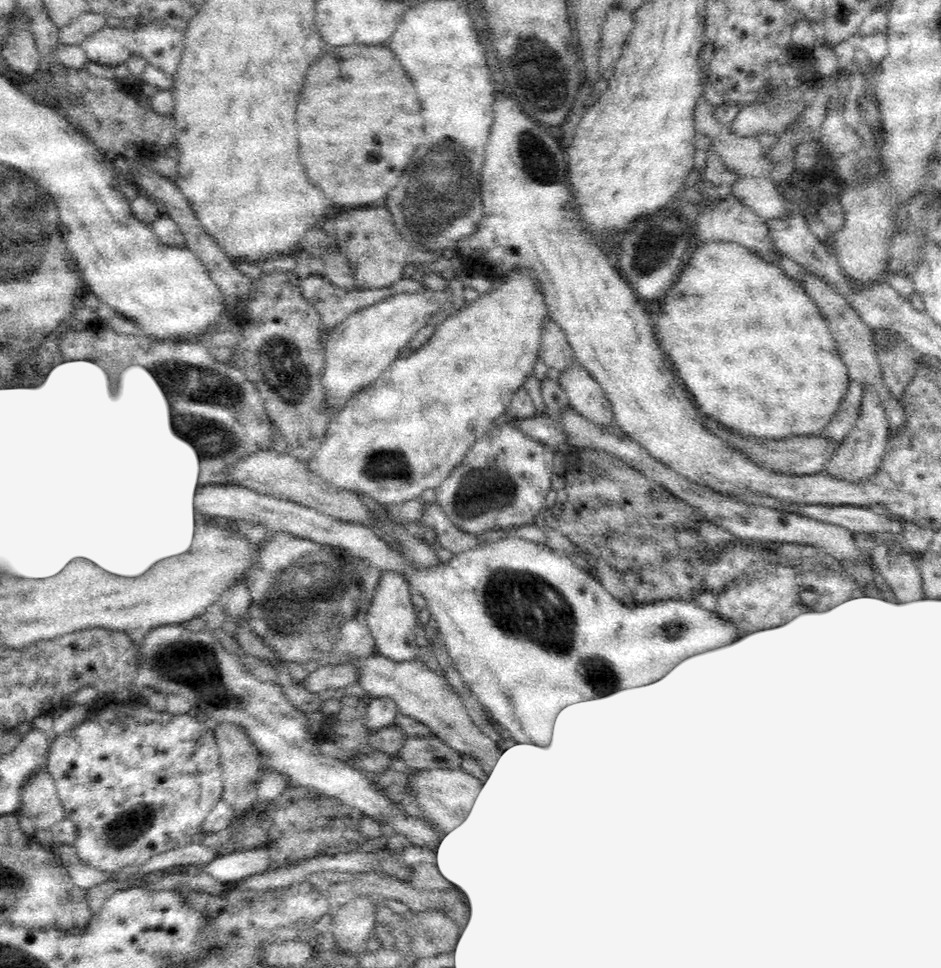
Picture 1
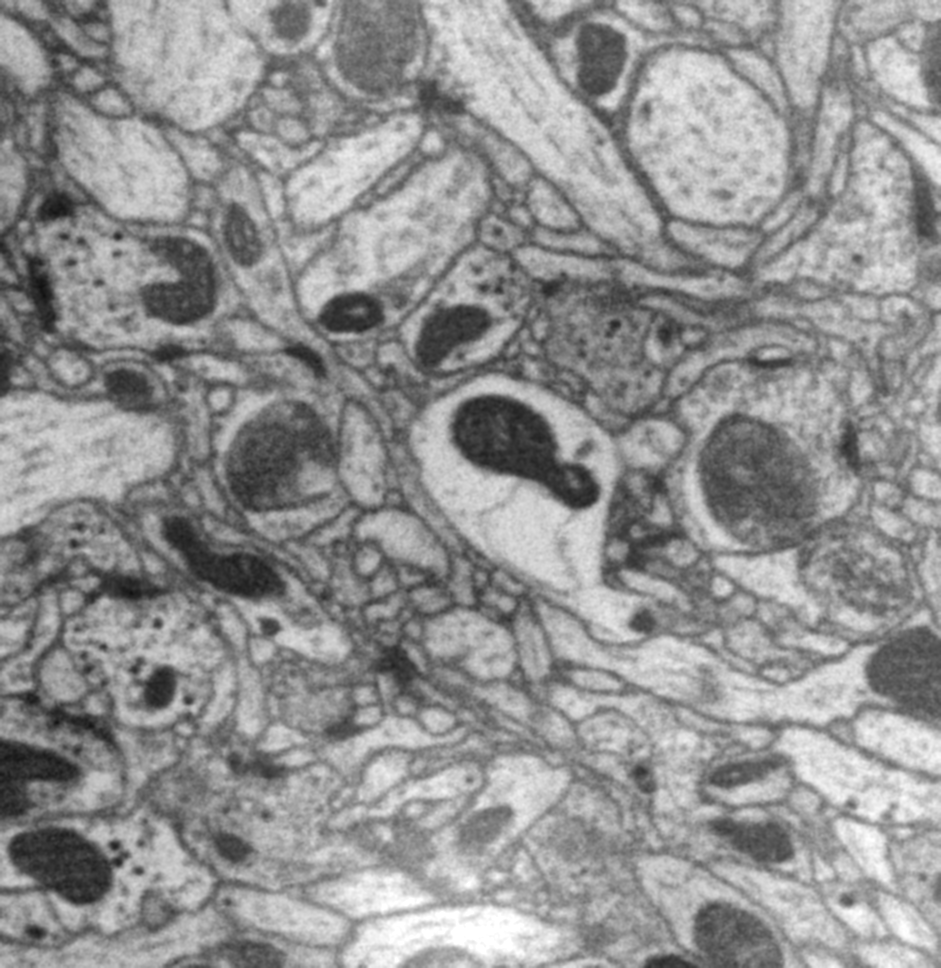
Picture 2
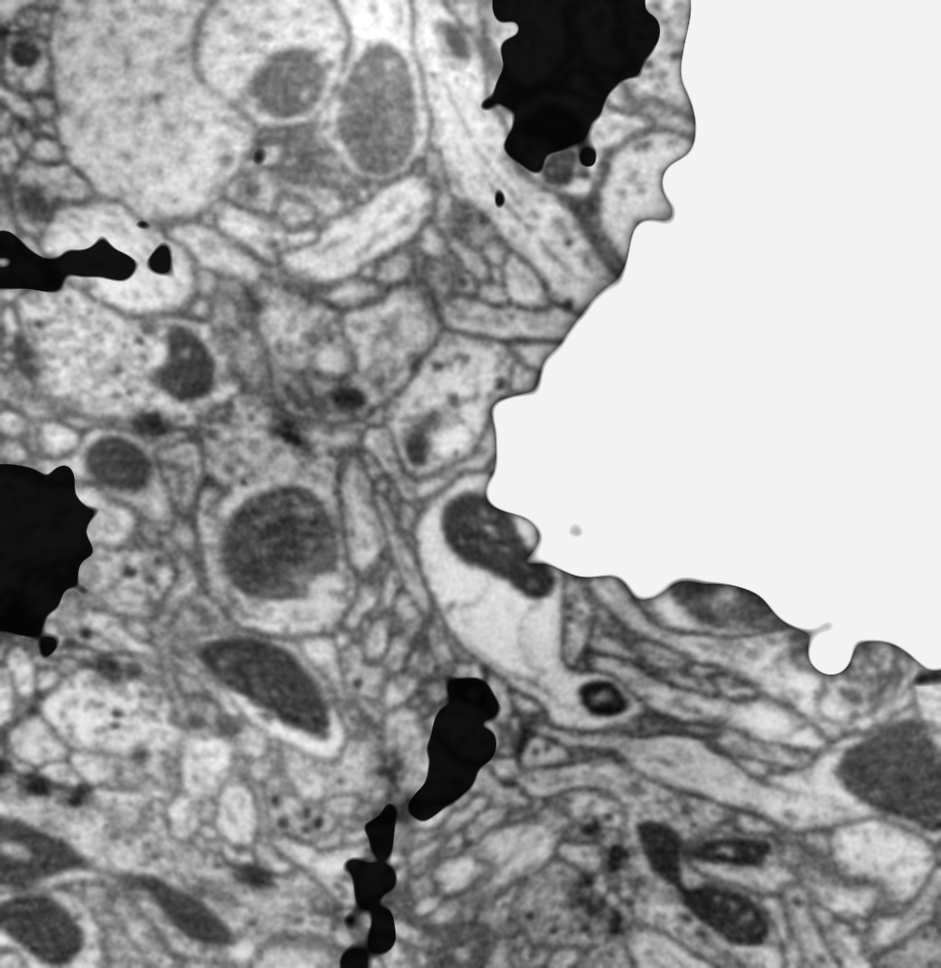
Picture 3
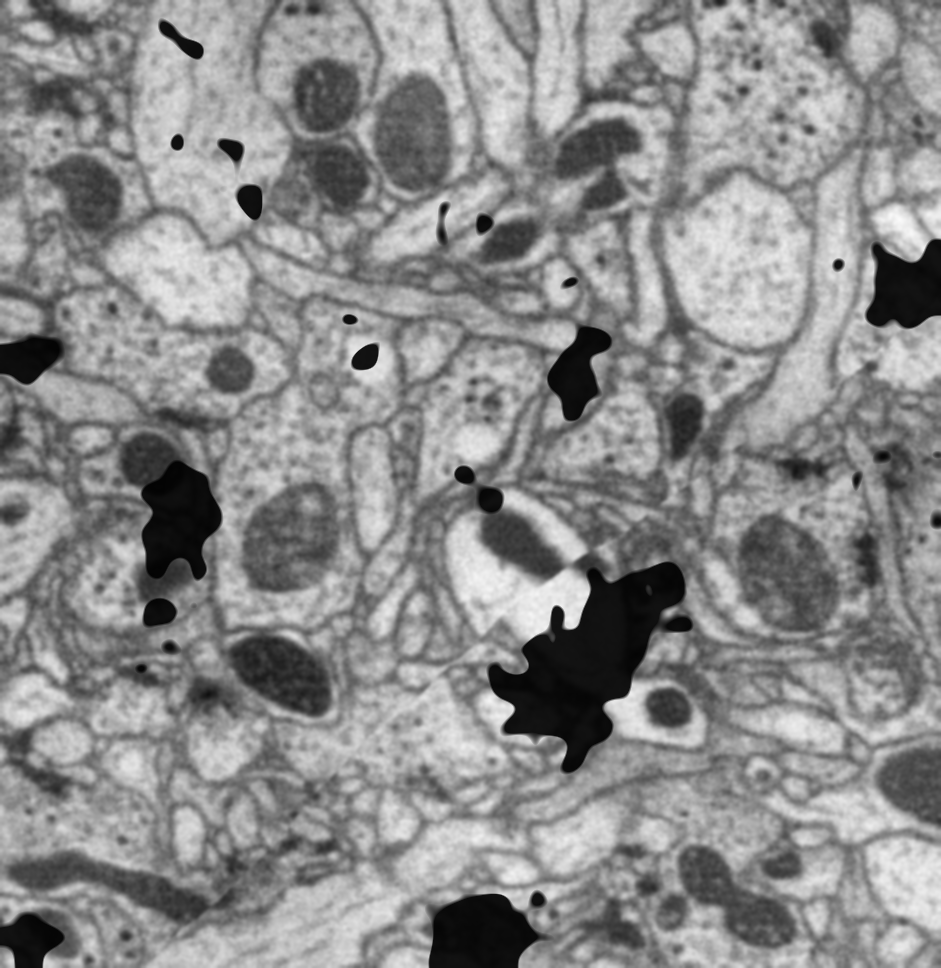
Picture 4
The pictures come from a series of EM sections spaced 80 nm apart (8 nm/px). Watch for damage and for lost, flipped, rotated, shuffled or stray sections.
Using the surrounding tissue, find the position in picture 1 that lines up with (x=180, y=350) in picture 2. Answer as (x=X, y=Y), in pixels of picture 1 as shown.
(x=215, y=487)

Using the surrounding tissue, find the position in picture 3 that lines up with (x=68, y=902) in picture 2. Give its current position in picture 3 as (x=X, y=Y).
(x=43, y=965)

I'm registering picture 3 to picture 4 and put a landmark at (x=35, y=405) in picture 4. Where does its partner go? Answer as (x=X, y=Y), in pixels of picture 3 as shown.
(x=4, y=413)

